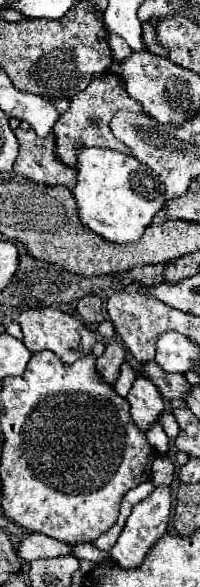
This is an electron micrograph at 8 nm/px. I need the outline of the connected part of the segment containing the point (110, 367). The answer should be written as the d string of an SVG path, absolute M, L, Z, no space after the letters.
M112 341L106 345L106 351L96 359L96 371L108 385L114 385L120 375L120 365L124 363L124 349L120 343Z

